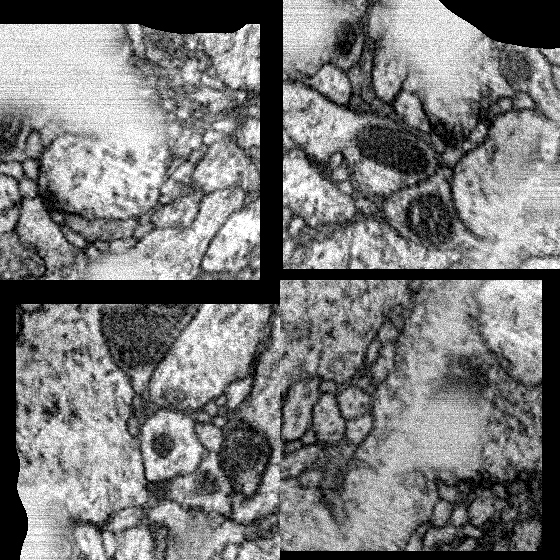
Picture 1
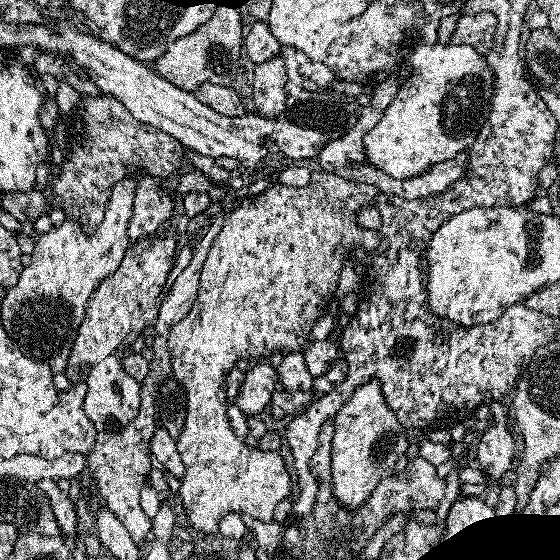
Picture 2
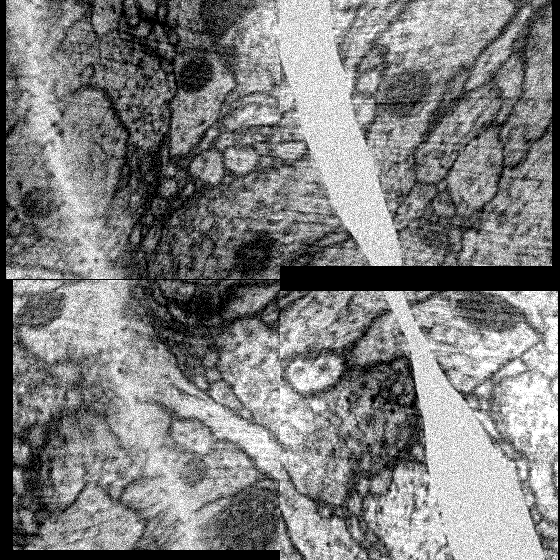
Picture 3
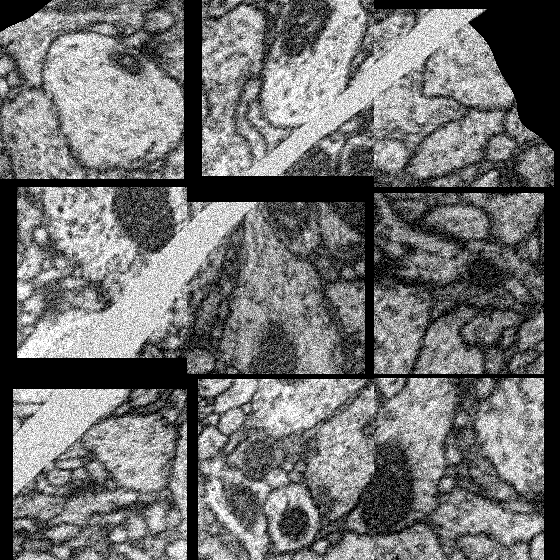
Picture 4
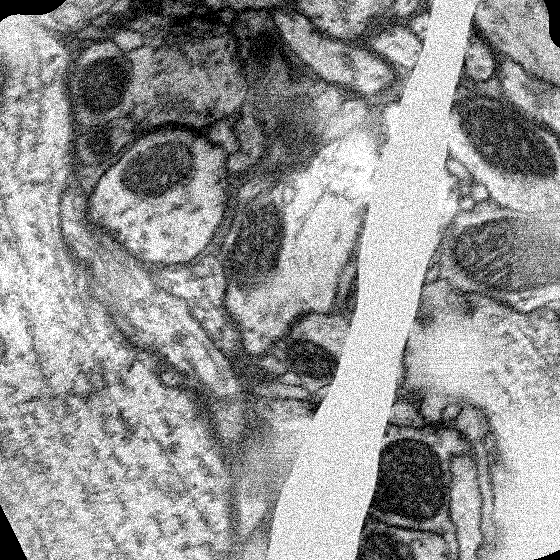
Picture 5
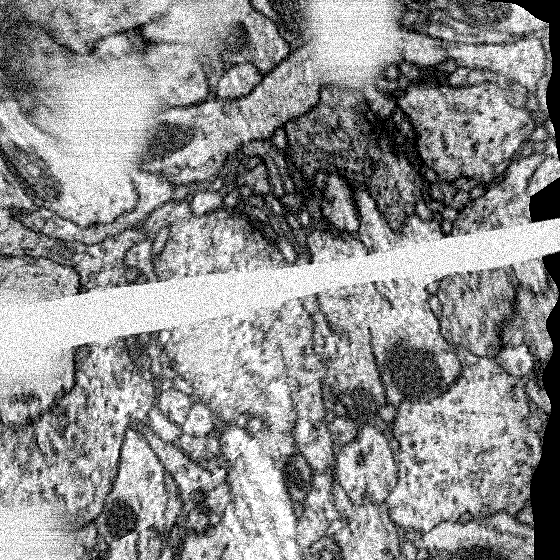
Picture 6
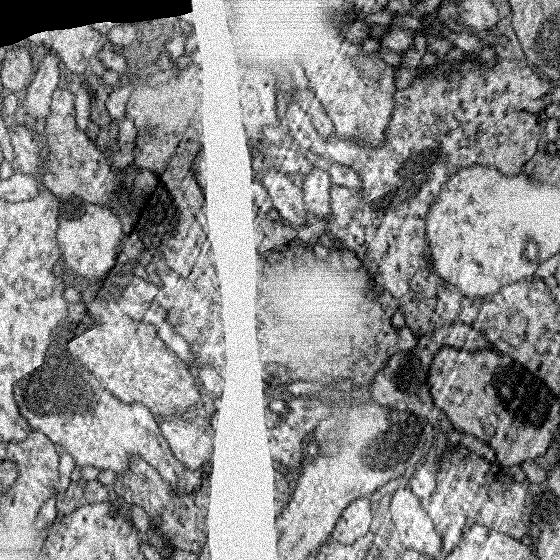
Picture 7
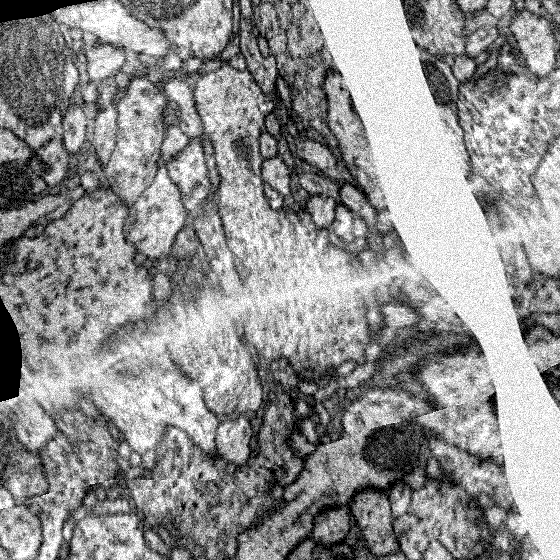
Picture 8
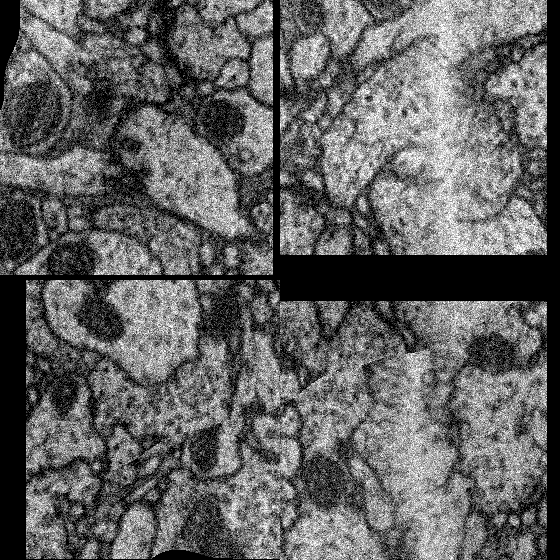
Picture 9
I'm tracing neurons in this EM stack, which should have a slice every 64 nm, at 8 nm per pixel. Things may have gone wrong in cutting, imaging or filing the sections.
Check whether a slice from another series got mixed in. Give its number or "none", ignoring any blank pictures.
5

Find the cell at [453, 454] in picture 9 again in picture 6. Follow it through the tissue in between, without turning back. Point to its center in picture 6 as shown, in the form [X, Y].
[366, 471]

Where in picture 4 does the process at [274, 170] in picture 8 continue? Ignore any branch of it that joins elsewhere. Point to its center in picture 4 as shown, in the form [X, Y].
[245, 384]

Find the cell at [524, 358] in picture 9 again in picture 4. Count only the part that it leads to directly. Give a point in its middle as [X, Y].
[390, 485]

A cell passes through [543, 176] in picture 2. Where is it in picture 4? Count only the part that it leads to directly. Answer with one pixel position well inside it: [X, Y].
[158, 20]

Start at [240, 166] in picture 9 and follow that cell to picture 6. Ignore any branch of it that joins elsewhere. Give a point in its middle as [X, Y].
[186, 144]

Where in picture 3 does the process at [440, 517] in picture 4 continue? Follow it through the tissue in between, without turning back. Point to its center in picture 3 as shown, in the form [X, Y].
[537, 423]

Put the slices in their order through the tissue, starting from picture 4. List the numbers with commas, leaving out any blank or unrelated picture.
4, 1, 7, 2, 6, 8, 3, 9

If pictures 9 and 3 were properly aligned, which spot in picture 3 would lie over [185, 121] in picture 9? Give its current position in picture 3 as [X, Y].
[87, 356]

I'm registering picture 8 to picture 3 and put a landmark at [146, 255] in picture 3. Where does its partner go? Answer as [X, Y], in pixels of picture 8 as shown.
[375, 317]

